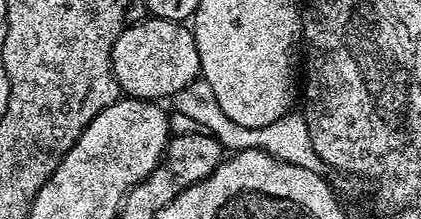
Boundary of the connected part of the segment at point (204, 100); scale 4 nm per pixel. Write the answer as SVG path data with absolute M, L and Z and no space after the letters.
M202 77L193 80L185 89L181 89L173 97L175 111L179 115L184 115L187 119L192 119L196 123L196 128L210 133L223 144L224 148L244 151L245 149L257 149L258 151L268 151L273 157L281 161L289 161L293 165L301 165L301 169L313 169L319 171L321 164L317 149L313 147L313 141L309 137L307 121L299 113L288 113L282 115L277 121L273 121L264 127L246 127L237 125L237 121L231 121L225 115L225 109L217 103L217 97L213 95L213 89L209 81Z

